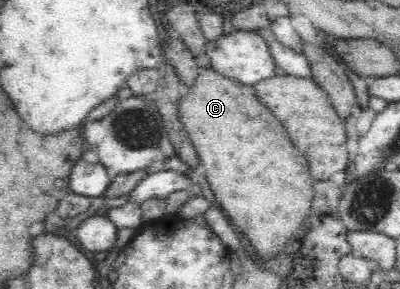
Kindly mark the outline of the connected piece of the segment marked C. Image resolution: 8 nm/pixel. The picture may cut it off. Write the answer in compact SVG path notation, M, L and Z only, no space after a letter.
M212 67L199 69L194 82L193 87L184 89L183 94L179 98L178 115L180 116L185 131L187 131L189 138L191 138L191 141L194 143L193 146L195 146L200 162L203 163L203 167L206 169L206 178L211 191L213 191L216 197L216 205L222 208L235 230L242 235L244 240L251 243L253 250L257 252L259 257L263 257L263 259L275 257L277 253L282 251L287 240L301 229L302 223L310 212L313 189L311 189L311 177L309 177L309 169L307 169L308 161L297 151L297 147L289 141L287 131L285 131L283 125L277 121L277 117L273 115L273 112L271 112L265 104L261 103L253 86L241 85L239 81L219 74L219 72L215 71Z

